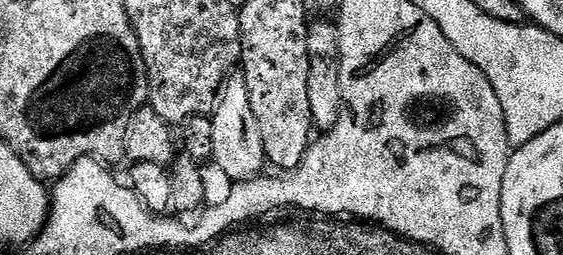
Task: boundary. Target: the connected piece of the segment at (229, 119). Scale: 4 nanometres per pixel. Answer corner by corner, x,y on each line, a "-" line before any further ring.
233,74
224,81
220,89
220,99
210,117
211,136
213,138
212,160
232,182
254,180
266,168
262,130
258,130
258,118
250,107
250,94
246,90
243,75

